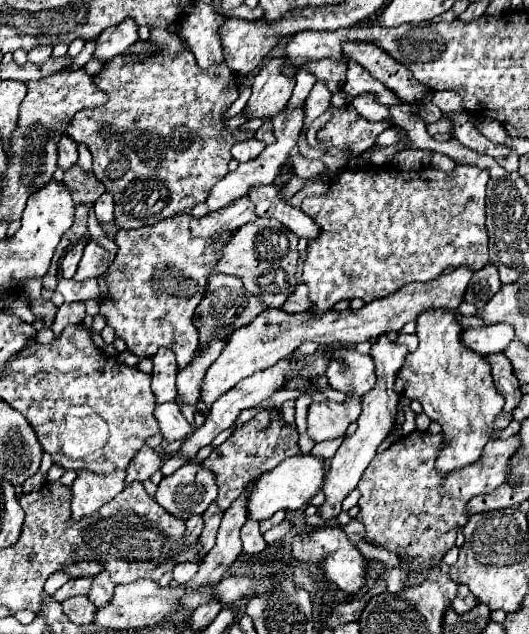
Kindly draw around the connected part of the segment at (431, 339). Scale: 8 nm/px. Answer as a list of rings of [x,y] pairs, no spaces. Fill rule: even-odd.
[[[451,311],[421,313],[417,319],[419,347],[415,353],[407,355],[401,371],[397,373],[397,383],[395,383],[399,393],[405,393],[407,397],[419,401],[423,405],[423,411],[427,413],[427,417],[437,421],[443,429],[443,447],[435,461],[435,467],[441,477],[475,463],[483,455],[483,447],[491,439],[491,431],[495,431],[495,427],[493,427],[495,417],[503,411],[503,405],[505,405],[505,397],[499,395],[497,389],[493,387],[489,363],[483,359],[483,355],[479,355],[459,343],[461,331],[463,331],[463,327],[455,321],[455,313],[451,313]]]

